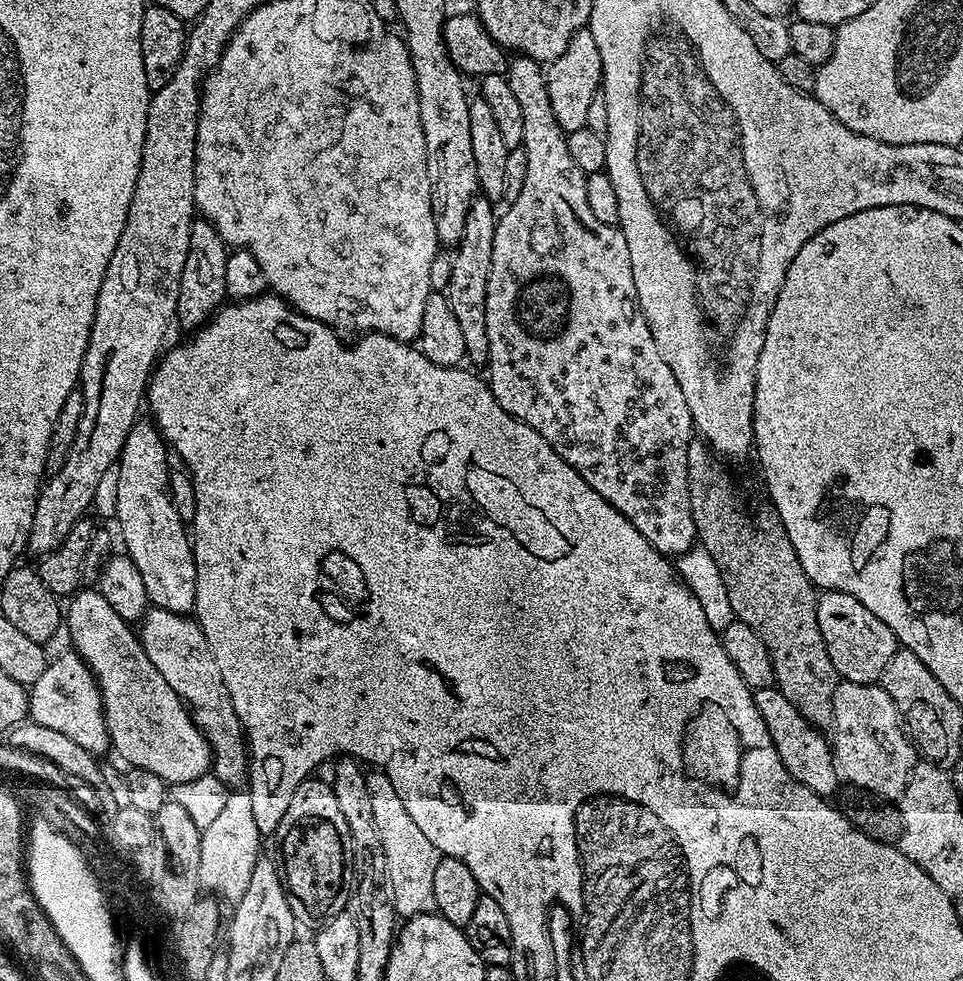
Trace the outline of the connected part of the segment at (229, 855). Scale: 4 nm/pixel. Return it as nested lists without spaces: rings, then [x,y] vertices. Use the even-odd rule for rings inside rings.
[[[229,791],[226,806],[219,812],[215,821],[206,826],[200,833],[200,857],[198,858],[198,878],[201,889],[208,888],[217,897],[232,896],[238,898],[246,894],[246,886],[250,883],[250,874],[254,874],[254,866],[262,855],[260,849],[262,837],[258,826],[254,826],[252,803],[247,791]]]

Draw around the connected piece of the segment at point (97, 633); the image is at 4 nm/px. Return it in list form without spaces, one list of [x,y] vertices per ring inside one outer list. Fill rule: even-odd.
[[[77,591],[66,604],[72,647],[91,668],[100,686],[109,738],[116,748],[124,748],[125,765],[150,770],[168,786],[208,774],[212,751],[184,701],[170,690],[166,678],[154,670],[154,662],[146,658],[139,635],[128,629],[129,621],[117,614],[100,591],[84,591]]]

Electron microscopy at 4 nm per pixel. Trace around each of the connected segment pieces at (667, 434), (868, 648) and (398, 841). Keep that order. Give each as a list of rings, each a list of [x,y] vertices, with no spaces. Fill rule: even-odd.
[[[517,55],[507,65],[506,79],[510,90],[514,90],[514,98],[518,98],[518,104],[522,106],[522,130],[524,131],[523,149],[526,154],[526,174],[524,181],[518,185],[520,192],[516,201],[509,206],[497,219],[494,230],[494,250],[490,258],[490,274],[486,282],[486,338],[488,339],[488,362],[486,365],[486,383],[492,389],[494,398],[506,414],[510,414],[515,420],[520,420],[526,426],[530,426],[560,457],[578,470],[578,474],[618,514],[622,514],[658,550],[662,555],[669,558],[679,558],[685,552],[691,551],[697,543],[696,527],[690,510],[690,494],[688,493],[688,467],[686,466],[686,454],[688,453],[688,441],[693,439],[694,429],[690,406],[686,406],[686,398],[682,395],[682,386],[678,386],[678,378],[674,378],[674,370],[666,366],[662,354],[658,354],[658,346],[650,334],[650,326],[646,318],[640,313],[640,306],[636,303],[636,291],[634,290],[634,276],[630,270],[630,254],[626,246],[626,238],[620,232],[619,227],[603,224],[594,218],[590,211],[590,202],[586,202],[586,182],[588,177],[570,158],[568,138],[566,133],[558,126],[558,118],[554,118],[554,110],[550,110],[550,94],[548,93],[548,81],[541,65],[528,56]]]
[[[825,589],[817,595],[816,621],[826,643],[827,657],[841,681],[856,685],[877,683],[900,646],[896,636],[881,619],[874,617],[853,595],[842,591]]]
[[[379,770],[367,773],[370,806],[374,810],[374,822],[382,842],[382,850],[386,858],[386,874],[388,875],[388,895],[392,898],[392,909],[397,917],[421,916],[423,912],[436,912],[434,902],[434,869],[438,867],[440,852],[418,830],[414,818],[406,814],[406,806],[402,806],[402,798],[390,786],[390,778]]]

